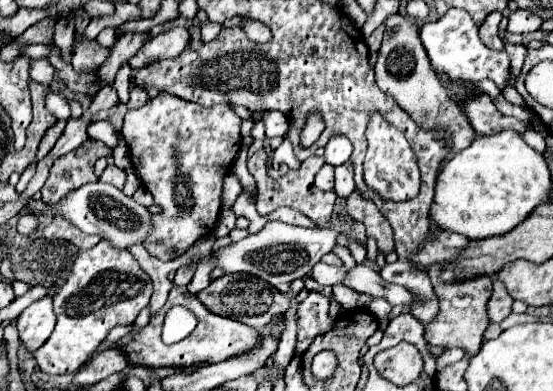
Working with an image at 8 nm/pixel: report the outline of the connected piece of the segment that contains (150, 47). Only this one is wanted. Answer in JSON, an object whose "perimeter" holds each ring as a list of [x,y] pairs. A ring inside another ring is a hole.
{"perimeter":[[[176,26],[172,30],[166,30],[166,32],[158,34],[156,38],[150,38],[138,50],[138,54],[130,60],[130,66],[132,66],[132,70],[140,70],[140,68],[148,66],[150,62],[156,62],[162,58],[176,58],[178,54],[182,54],[182,50],[188,46],[188,42],[190,42],[188,28]]]}

